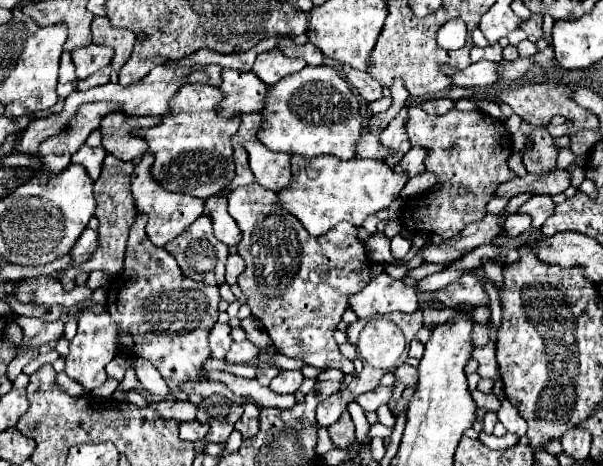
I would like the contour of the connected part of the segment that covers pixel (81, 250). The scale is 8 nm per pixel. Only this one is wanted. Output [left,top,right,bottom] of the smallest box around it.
[70,227,98,265]

